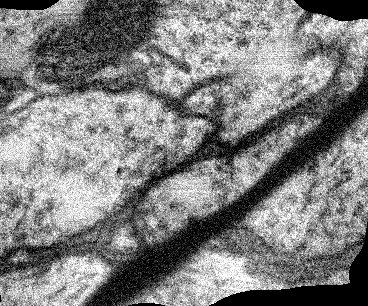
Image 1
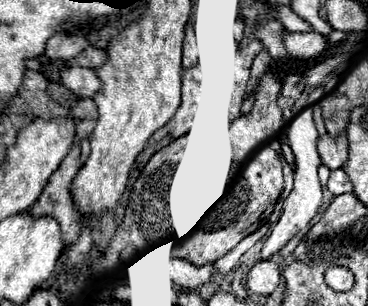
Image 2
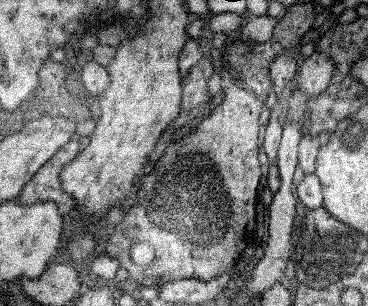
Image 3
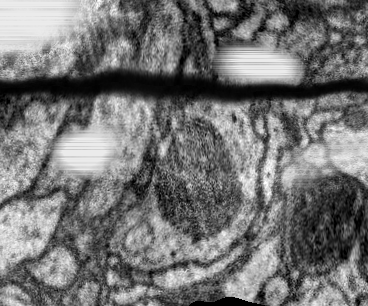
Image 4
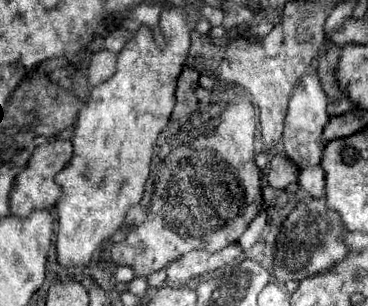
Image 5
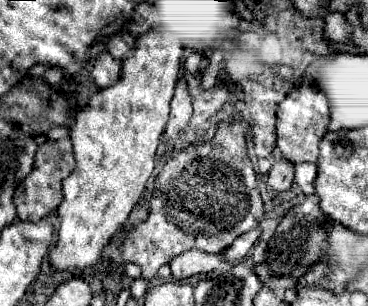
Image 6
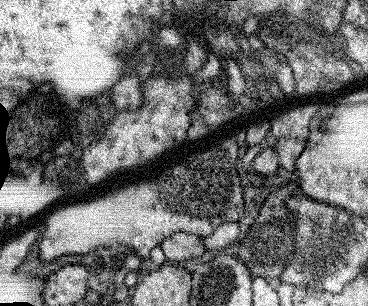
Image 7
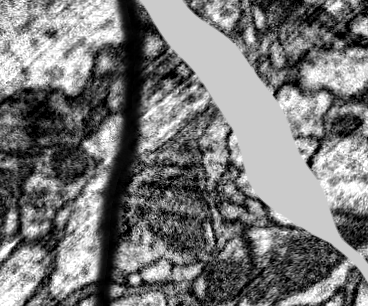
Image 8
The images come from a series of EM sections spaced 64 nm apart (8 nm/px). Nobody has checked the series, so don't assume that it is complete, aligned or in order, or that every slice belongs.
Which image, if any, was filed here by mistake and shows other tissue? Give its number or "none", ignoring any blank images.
1

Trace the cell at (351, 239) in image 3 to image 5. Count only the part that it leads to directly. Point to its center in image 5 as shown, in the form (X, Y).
(309, 244)

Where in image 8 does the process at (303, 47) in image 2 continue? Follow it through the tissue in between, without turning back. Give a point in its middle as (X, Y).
(277, 56)

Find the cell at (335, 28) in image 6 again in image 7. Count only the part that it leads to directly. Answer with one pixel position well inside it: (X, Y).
(361, 47)

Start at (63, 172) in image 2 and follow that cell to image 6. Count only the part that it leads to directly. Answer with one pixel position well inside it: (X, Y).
(41, 194)

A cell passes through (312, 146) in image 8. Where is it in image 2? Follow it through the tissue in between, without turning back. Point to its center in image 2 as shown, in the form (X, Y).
(339, 183)

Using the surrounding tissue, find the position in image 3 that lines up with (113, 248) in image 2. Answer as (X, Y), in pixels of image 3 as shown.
(115, 227)

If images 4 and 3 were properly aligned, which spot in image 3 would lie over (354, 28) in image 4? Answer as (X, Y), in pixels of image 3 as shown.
(348, 2)

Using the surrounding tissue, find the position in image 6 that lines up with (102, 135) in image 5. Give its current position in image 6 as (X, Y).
(105, 137)

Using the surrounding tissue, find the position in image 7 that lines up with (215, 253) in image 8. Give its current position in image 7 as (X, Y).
(244, 220)

